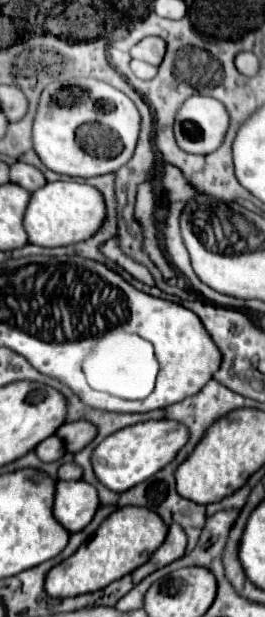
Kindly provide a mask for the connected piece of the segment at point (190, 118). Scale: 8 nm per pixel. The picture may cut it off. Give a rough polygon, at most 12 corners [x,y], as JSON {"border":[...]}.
{"border":[[193,95],[175,137],[183,151],[209,155],[225,137],[221,101]]}

